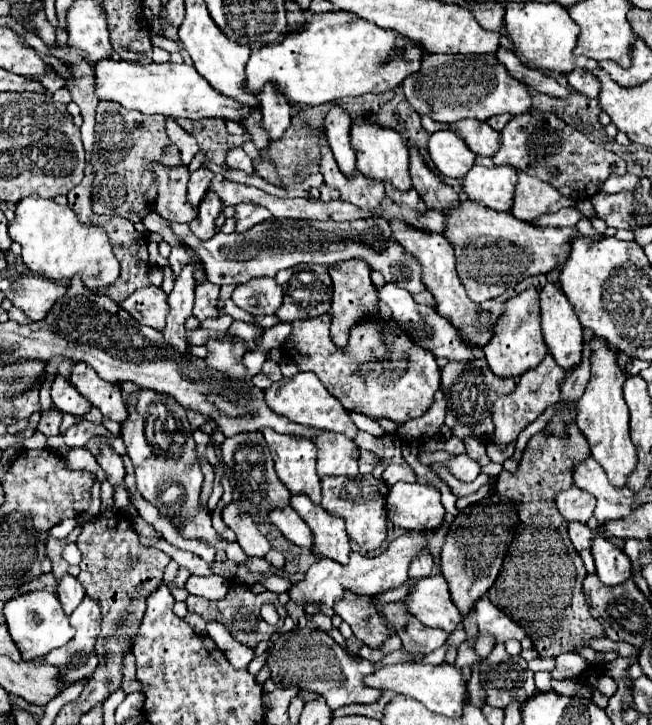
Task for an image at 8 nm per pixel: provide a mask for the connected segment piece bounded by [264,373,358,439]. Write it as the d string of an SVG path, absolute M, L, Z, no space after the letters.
M298 373L294 377L272 383L272 387L268 387L264 391L264 399L266 399L266 405L274 413L278 413L294 423L314 427L314 429L328 429L328 431L344 433L350 439L354 439L354 435L358 431L356 425L350 421L348 411L340 405L340 401L336 397L332 397L328 393L328 389L322 385L322 381L314 373Z

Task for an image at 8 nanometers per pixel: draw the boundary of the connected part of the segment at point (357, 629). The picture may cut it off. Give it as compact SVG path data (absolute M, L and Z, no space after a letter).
M346 591L342 601L334 605L334 613L340 615L352 627L354 635L372 649L380 647L390 635L386 621L382 621L382 615L376 617L374 603L370 597Z

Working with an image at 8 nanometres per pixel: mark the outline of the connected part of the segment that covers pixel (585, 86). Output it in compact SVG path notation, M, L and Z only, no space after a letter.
M578 69L578 71L574 71L574 73L568 73L568 75L566 75L566 81L568 81L568 85L570 85L576 93L580 93L580 95L584 95L584 97L588 97L588 99L596 99L598 93L600 93L598 79L596 79L590 71Z

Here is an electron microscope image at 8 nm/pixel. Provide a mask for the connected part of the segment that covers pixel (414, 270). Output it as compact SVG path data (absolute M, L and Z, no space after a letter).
M370 217L370 221L366 219L356 219L356 221L342 221L342 223L334 223L334 221L298 221L298 219L268 219L264 223L258 223L254 225L254 229L248 229L246 233L216 233L212 239L198 239L190 225L188 223L176 223L176 221L168 221L170 229L174 231L174 235L182 241L182 245L186 249L190 249L192 253L198 253L200 261L204 263L204 271L206 271L206 279L210 283L216 283L216 285L240 285L240 283L246 283L250 279L256 279L256 277L274 277L278 271L282 269L290 269L294 265L300 265L300 263L322 263L322 265L336 265L336 263L342 263L342 261L348 261L348 259L360 259L364 261L370 269L378 271L384 275L384 279L388 283L394 281L394 285L410 291L410 293L420 293L424 289L422 281L420 281L420 275L422 275L422 269L420 265L416 265L416 259L410 257L410 253L406 253L398 241L394 239L392 231L390 231L390 225L384 217Z

